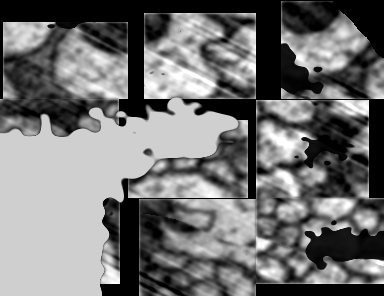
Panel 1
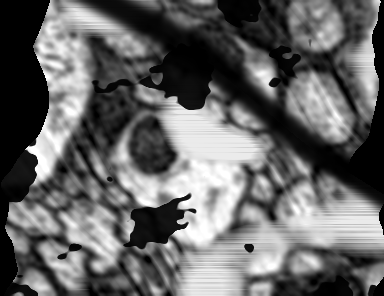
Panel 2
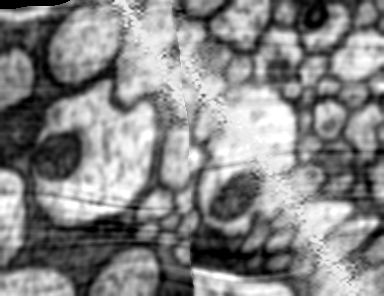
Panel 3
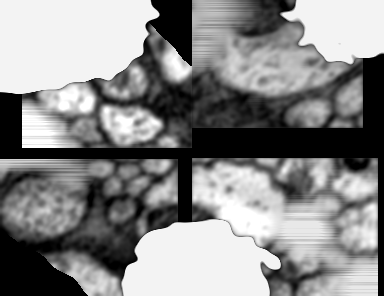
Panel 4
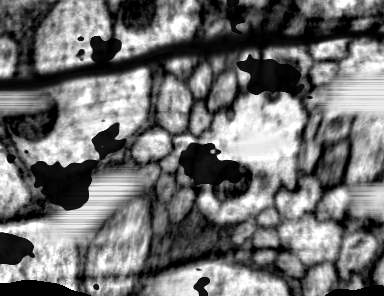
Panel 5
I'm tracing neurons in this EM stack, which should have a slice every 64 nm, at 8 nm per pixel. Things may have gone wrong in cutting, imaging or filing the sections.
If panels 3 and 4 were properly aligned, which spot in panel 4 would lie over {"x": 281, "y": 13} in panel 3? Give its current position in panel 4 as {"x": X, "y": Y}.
{"x": 166, "y": 141}

